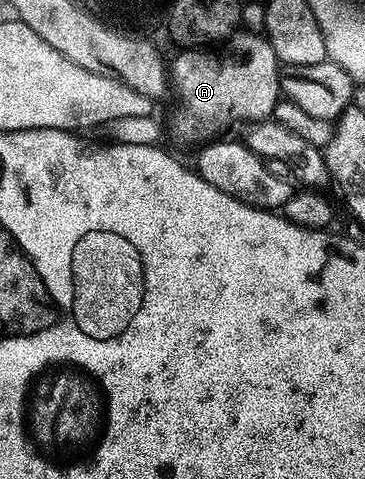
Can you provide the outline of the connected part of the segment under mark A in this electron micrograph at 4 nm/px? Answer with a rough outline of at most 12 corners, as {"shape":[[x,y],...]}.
{"shape":[[267,37],[170,62],[172,130],[207,143],[272,118],[282,64]]}

